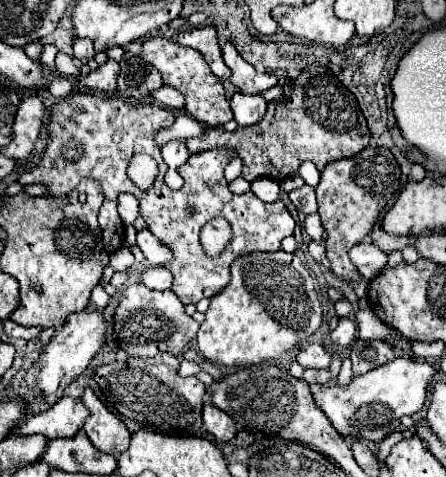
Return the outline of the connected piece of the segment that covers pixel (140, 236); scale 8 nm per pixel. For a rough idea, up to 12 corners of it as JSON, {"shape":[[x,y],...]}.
{"shape":[[137,231],[137,245],[151,267],[173,261],[173,251],[151,231]]}

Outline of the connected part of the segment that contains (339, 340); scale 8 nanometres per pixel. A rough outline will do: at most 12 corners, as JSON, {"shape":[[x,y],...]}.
{"shape":[[339,319],[331,331],[337,345],[349,345],[355,337],[355,323]]}

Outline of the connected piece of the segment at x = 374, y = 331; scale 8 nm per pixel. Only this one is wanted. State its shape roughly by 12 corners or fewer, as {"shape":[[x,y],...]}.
{"shape":[[371,309],[355,313],[361,339],[397,337],[399,333]]}

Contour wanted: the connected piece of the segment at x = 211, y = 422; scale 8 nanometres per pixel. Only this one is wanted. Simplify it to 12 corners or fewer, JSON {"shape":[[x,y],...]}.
{"shape":[[211,403],[203,407],[203,425],[217,441],[229,441],[237,425]]}

